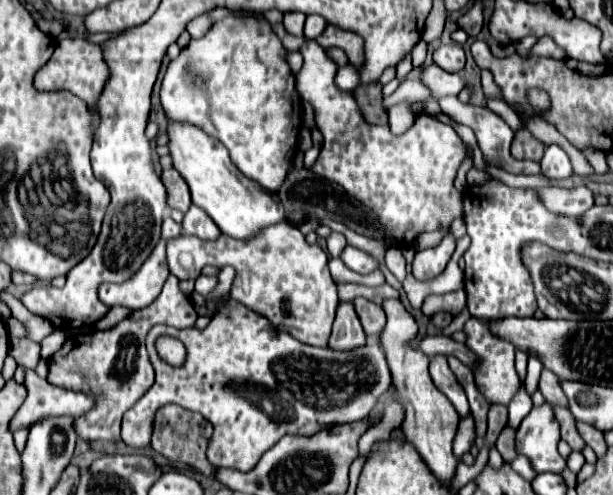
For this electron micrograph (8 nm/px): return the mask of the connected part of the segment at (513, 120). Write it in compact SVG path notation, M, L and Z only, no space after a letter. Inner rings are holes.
M486 98L486 100L487 108L500 115L514 132L522 128L522 122L518 115L504 101L489 98Z

